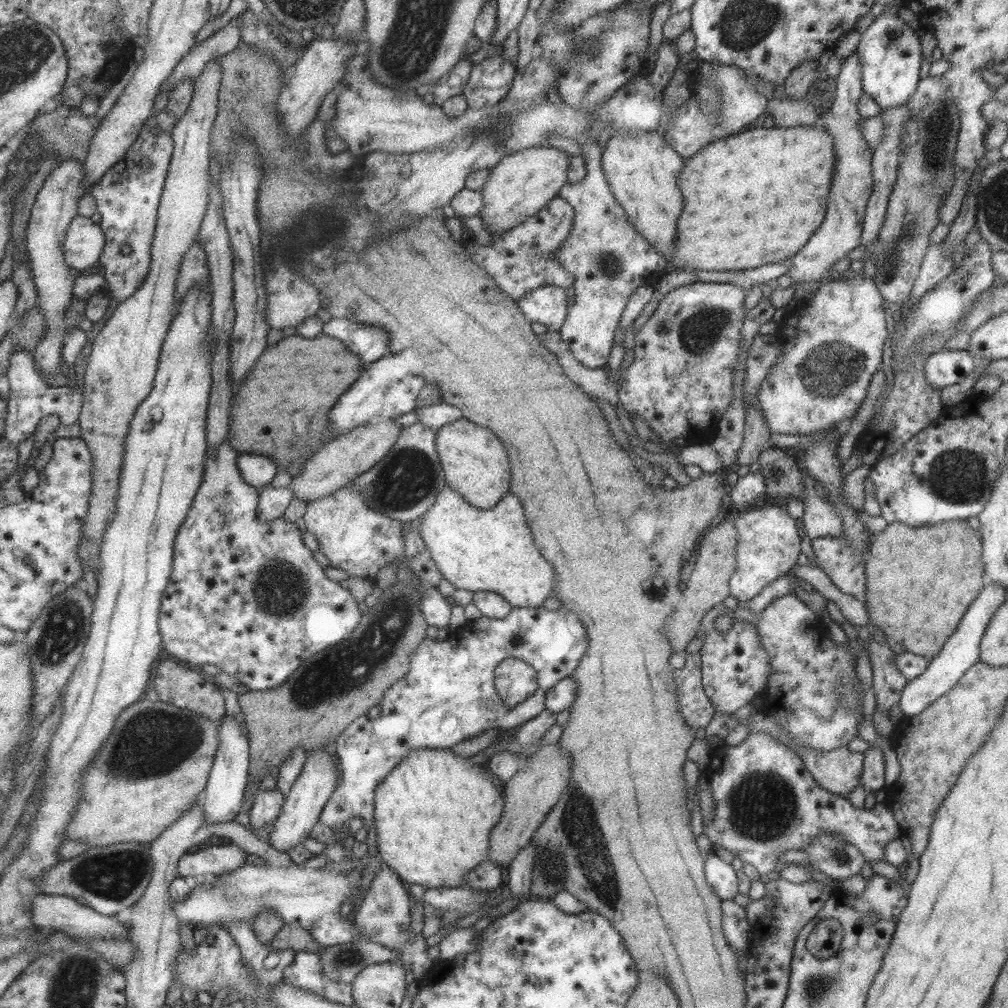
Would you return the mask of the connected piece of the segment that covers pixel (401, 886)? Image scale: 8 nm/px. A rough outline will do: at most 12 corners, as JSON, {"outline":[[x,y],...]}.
{"outline":[[383,861],[353,923],[395,949],[415,981],[433,965],[410,932],[407,885]]}

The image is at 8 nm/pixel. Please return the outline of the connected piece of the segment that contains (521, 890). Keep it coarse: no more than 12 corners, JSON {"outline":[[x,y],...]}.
{"outline":[[533,845],[511,859],[507,886],[516,903],[530,898]]}

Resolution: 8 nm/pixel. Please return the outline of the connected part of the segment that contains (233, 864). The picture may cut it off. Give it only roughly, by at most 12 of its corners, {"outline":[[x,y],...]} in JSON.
{"outline":[[231,842],[179,856],[177,876],[229,874],[247,863]]}

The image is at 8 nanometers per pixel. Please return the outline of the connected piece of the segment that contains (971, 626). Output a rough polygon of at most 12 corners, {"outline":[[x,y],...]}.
{"outline":[[988,580],[898,706],[915,716],[979,661],[987,623],[1006,598]]}

